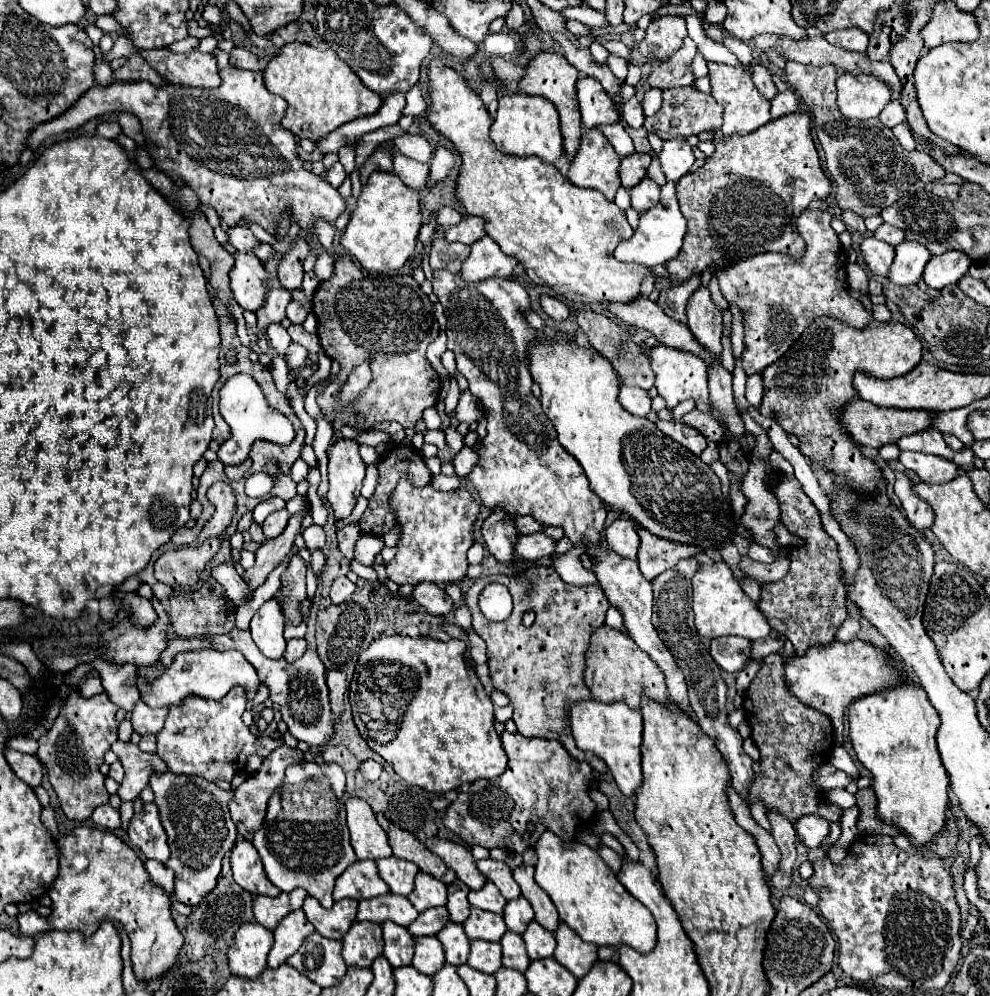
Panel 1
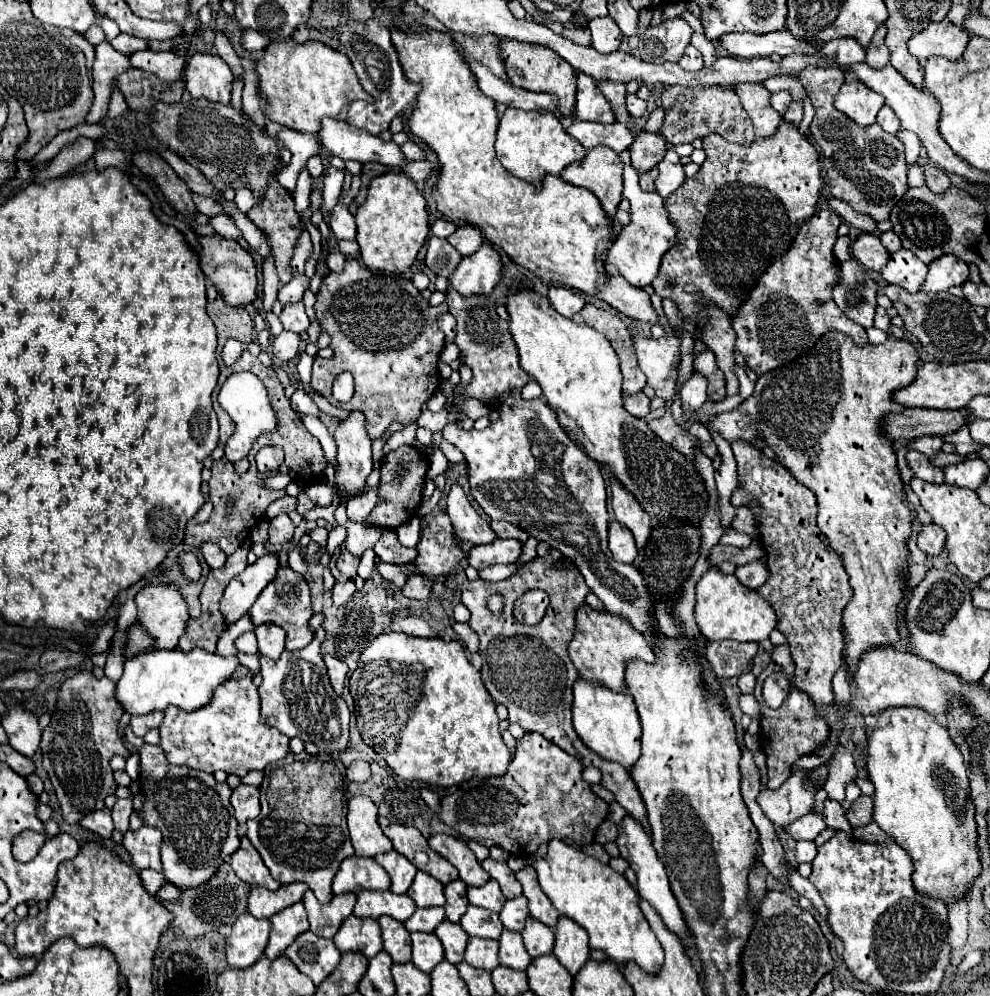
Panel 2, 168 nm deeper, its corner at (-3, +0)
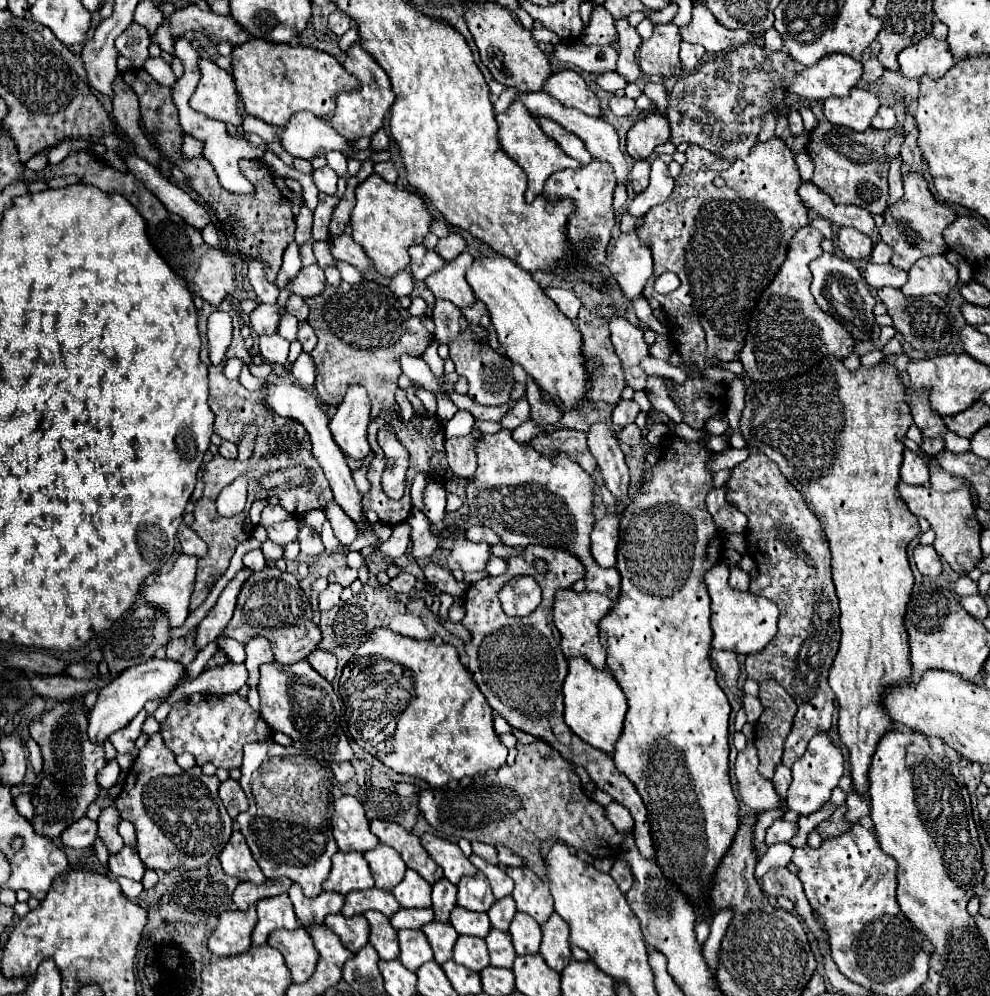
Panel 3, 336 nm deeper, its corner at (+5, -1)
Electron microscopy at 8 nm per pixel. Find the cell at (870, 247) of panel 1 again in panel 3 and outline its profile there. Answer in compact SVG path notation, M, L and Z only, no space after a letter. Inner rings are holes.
M840 227L836 247L846 259L868 259L872 251L872 241L868 235L860 233L854 227Z

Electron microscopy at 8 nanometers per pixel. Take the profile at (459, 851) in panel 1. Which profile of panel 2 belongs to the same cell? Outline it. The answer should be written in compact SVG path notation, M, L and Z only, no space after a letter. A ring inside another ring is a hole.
M436 834L430 838L430 848L442 854L448 862L452 862L460 872L460 880L464 880L468 886L484 886L490 880L490 876L480 866L474 852L464 840L448 834Z

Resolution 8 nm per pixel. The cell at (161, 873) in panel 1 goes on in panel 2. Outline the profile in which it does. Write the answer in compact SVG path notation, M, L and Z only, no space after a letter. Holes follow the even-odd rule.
M140 870L140 878L142 878L142 882L144 882L144 888L146 888L152 896L156 896L158 890L166 884L164 874L162 874L162 872L154 872L154 870Z

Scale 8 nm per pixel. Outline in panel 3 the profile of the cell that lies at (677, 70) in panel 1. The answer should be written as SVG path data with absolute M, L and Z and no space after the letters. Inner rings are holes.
M682 41L682 49L680 49L680 59L682 59L682 65L686 71L694 71L698 67L698 63L702 61L702 55L704 55L704 47L700 45L692 45L692 43L686 43Z

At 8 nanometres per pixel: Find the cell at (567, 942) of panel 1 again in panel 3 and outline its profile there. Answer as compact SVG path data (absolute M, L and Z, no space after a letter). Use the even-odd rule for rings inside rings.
M552 913L550 919L542 925L542 945L540 945L540 951L538 953L558 973L572 959L568 935L570 935L568 923L560 915L556 915L556 913Z

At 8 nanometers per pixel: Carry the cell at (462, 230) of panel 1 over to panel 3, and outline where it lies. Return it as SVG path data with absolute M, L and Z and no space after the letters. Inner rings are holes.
M450 233L448 237L444 237L444 239L438 241L438 245L436 245L434 251L436 251L442 259L450 261L450 259L458 257L464 249L466 249L466 241L464 241L464 237L458 235L458 233Z

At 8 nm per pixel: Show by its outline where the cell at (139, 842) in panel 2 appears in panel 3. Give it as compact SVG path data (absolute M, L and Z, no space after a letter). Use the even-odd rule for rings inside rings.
M128 845L120 853L110 855L108 867L110 867L110 873L122 875L122 877L128 877L128 879L134 879L134 881L142 881L142 875L146 871L138 853L132 851Z

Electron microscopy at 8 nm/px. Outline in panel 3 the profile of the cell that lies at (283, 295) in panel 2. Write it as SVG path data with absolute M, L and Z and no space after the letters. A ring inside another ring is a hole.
M310 265L300 269L300 273L294 277L292 293L302 297L316 297L320 295L320 291L324 291L324 287L326 287L324 271L318 265Z

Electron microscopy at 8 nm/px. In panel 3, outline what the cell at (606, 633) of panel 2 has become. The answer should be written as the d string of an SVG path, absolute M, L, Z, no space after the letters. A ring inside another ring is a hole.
M560 589L554 597L554 625L562 635L562 651L566 657L586 657L594 667L606 667L606 649L600 645L598 637L598 621L612 609L612 601L606 595L598 595L592 591L576 593L574 589Z

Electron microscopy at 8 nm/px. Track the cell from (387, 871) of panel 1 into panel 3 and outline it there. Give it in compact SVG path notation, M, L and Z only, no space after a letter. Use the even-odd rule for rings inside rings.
M380 843L378 847L366 851L364 859L368 861L376 887L380 887L380 889L390 891L392 887L396 887L402 881L402 877L406 873L406 865L404 865L400 853L396 853L388 845Z

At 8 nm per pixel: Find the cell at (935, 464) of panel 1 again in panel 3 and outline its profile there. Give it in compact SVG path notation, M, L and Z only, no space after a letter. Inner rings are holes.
M906 449L906 451L904 451L902 469L900 469L900 477L902 477L902 481L908 483L908 485L928 485L928 481L930 481L928 465L926 465L924 459L918 457L914 451Z

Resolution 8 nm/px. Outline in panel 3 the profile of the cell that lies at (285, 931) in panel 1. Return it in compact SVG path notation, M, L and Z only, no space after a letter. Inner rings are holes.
M276 895L272 899L262 899L260 903L256 903L256 913L258 913L258 923L252 931L252 943L254 945L262 945L268 941L268 935L274 929L296 929L300 927L294 909L292 909L292 901L290 897L284 895Z

